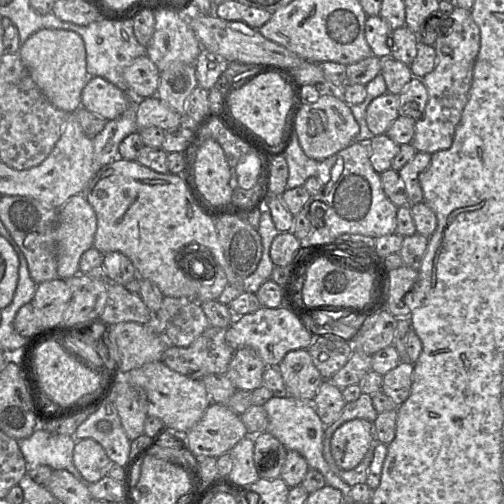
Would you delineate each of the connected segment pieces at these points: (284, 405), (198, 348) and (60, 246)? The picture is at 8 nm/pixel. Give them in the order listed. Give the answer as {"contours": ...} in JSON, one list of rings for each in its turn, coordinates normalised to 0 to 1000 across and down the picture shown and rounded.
{"contours":[[[[540,786],[522,808],[532,827],[528,855],[548,867],[569,893],[593,897],[605,909],[613,929],[627,931],[641,940],[647,960],[673,970],[685,986],[692,986],[696,966],[655,929],[641,905],[647,845],[637,835],[619,796],[601,796],[577,786]]],[[[417,647],[371,688],[351,688],[331,681],[319,716],[343,736],[387,754],[415,742],[448,742],[466,698],[446,675],[444,651]]],[[[167,385],[139,391],[115,413],[113,546],[135,554],[157,540],[159,512],[185,490],[192,433]]]]}

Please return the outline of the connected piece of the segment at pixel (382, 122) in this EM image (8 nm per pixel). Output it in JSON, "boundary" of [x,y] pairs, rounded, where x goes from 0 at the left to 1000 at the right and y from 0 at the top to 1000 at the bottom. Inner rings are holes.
{"boundary":[[[768,183],[734,202],[726,216],[724,238],[732,258],[746,270],[766,266],[792,230],[792,192]]]}

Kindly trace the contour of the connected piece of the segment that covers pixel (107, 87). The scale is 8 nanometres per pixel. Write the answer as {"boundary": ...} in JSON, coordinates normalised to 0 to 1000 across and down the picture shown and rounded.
{"boundary":[[[181,153],[161,183],[161,212],[214,240],[238,232],[256,210],[256,192],[202,153]]]}

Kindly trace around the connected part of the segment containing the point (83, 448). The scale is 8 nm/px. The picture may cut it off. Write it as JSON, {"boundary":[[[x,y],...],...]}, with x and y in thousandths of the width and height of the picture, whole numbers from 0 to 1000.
{"boundary":[[[181,869],[151,873],[145,891],[145,919],[169,952],[181,962],[214,942],[220,911],[206,889]]]}

